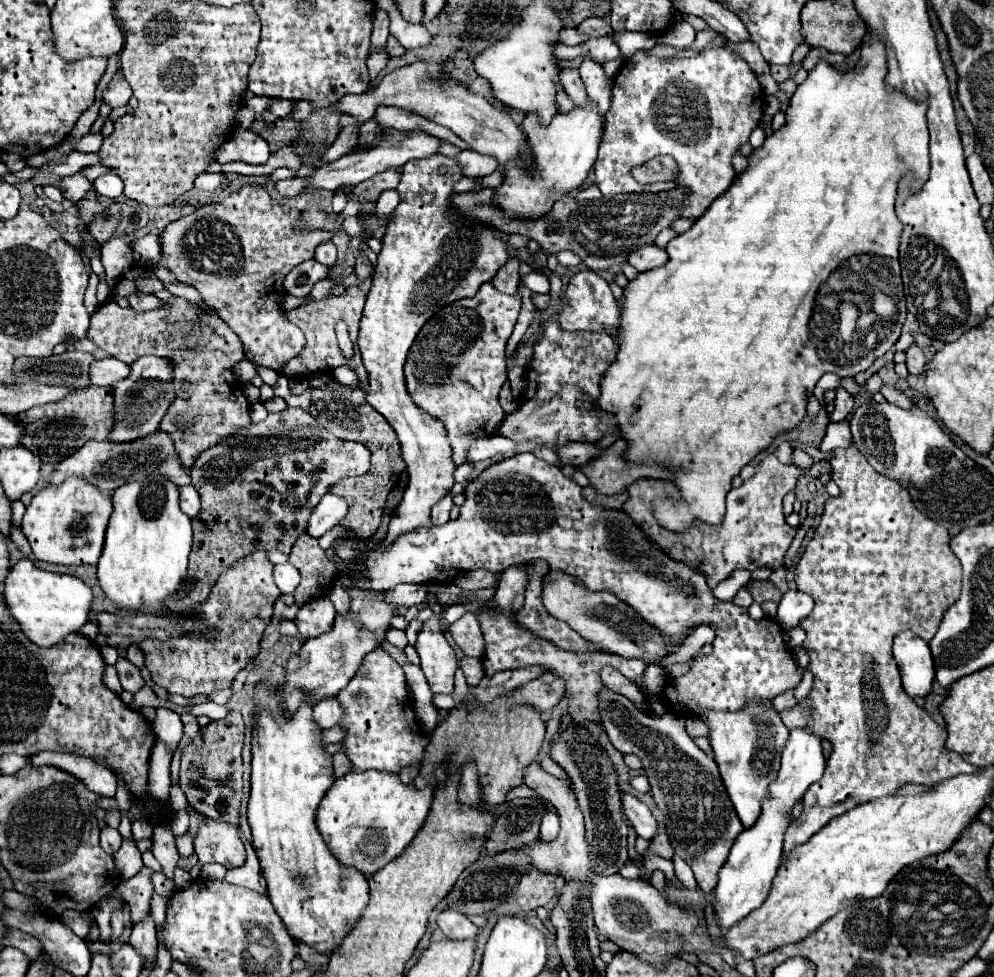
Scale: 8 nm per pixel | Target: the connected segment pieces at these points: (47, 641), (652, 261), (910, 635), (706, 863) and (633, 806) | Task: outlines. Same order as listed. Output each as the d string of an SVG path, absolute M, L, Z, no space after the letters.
M19 559L5 583L3 583L3 599L11 609L11 615L21 625L23 633L39 647L51 647L63 641L69 633L79 633L79 629L89 621L91 613L91 589L73 575L49 573L33 567L29 559Z
M655 243L643 245L643 249L629 255L629 263L639 271L649 271L649 269L665 265L667 263L667 253L665 253L665 249L657 247Z
M903 631L893 641L893 657L899 667L905 693L911 697L929 695L935 679L935 667L927 641L913 631Z
M609 689L599 693L599 713L613 747L623 755L633 753L643 761L655 803L663 809L667 835L675 855L691 865L697 885L705 893L711 893L735 837L745 829L725 791L715 759L693 743L685 731L685 719L679 713L659 719L649 717L627 701L627 697Z
M621 791L621 801L623 801L623 815L635 827L637 835L647 841L653 839L657 835L657 821L651 815L649 807L645 803L641 803L637 797L623 793L623 791Z

